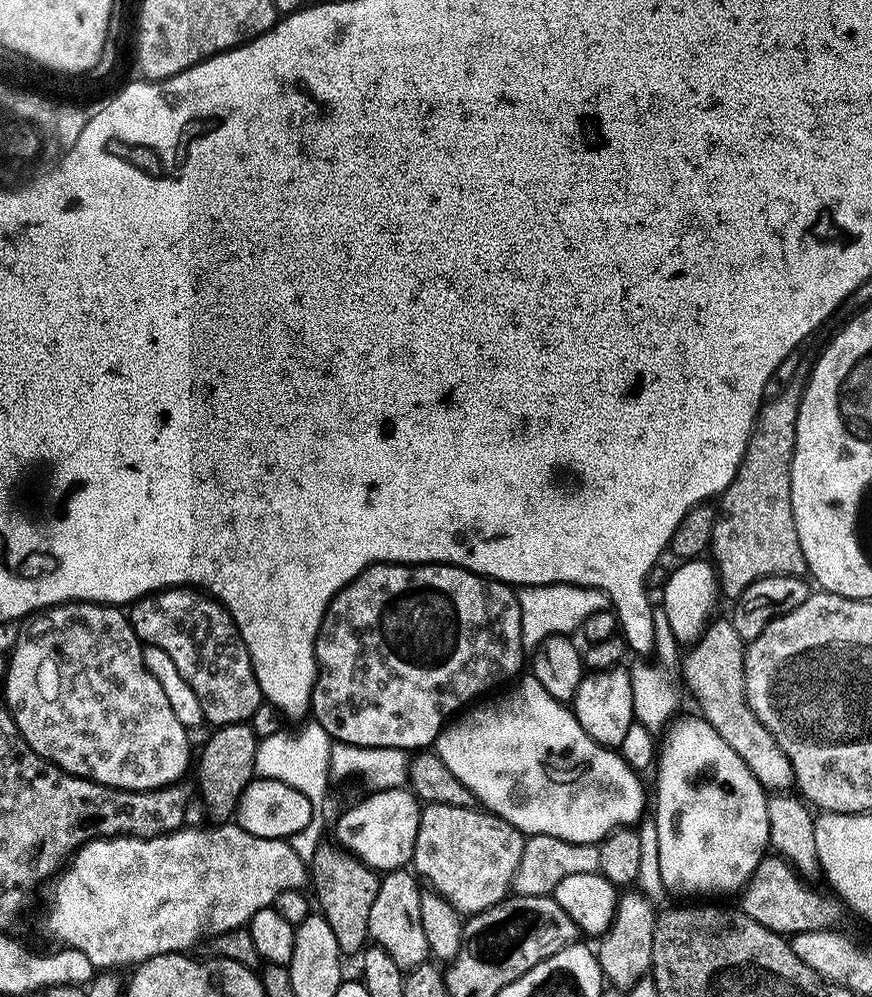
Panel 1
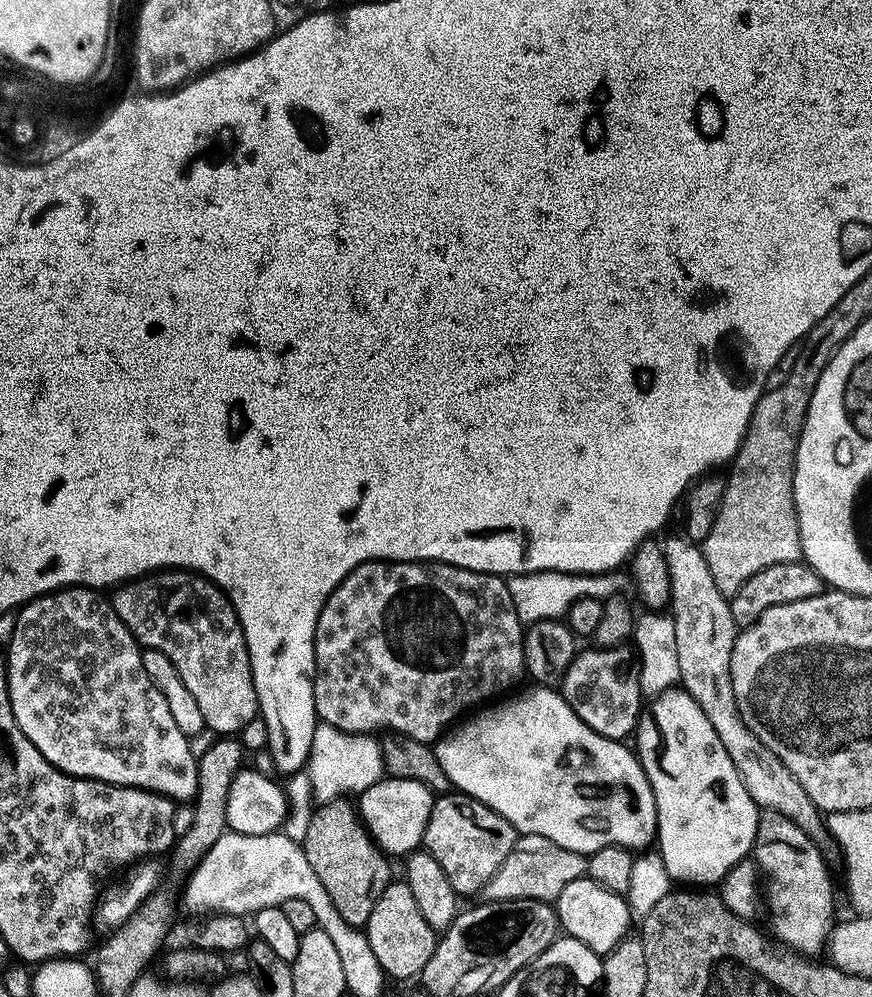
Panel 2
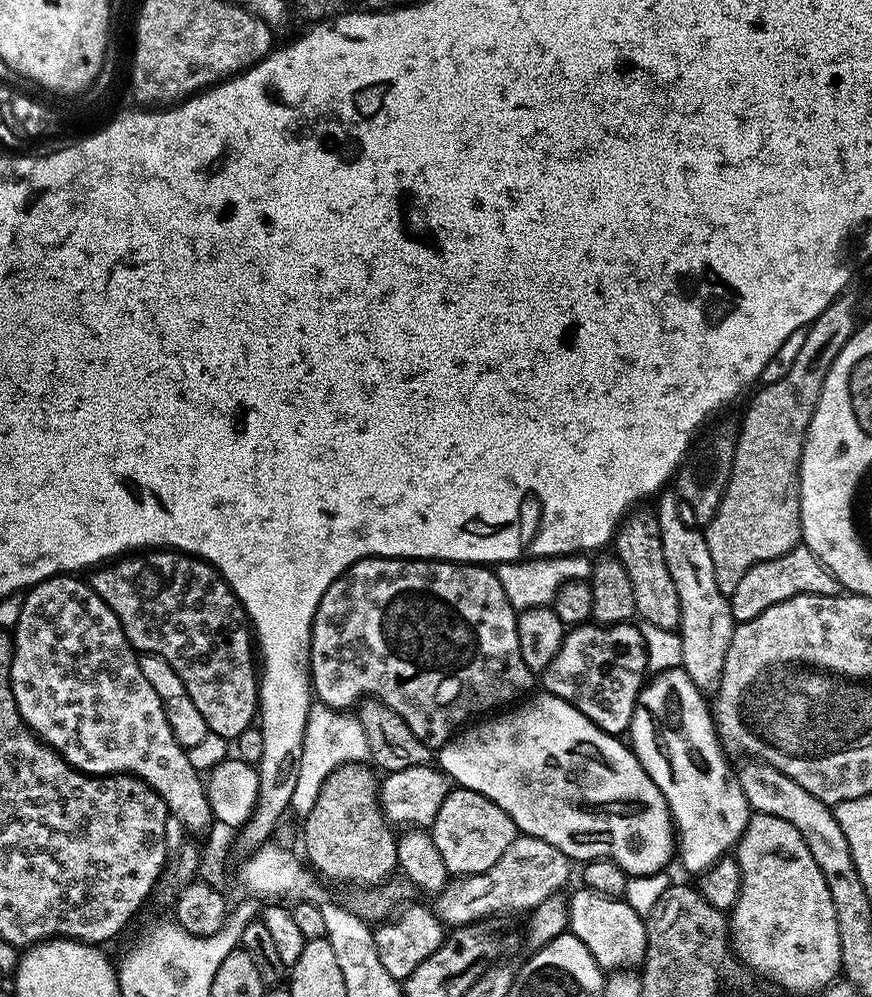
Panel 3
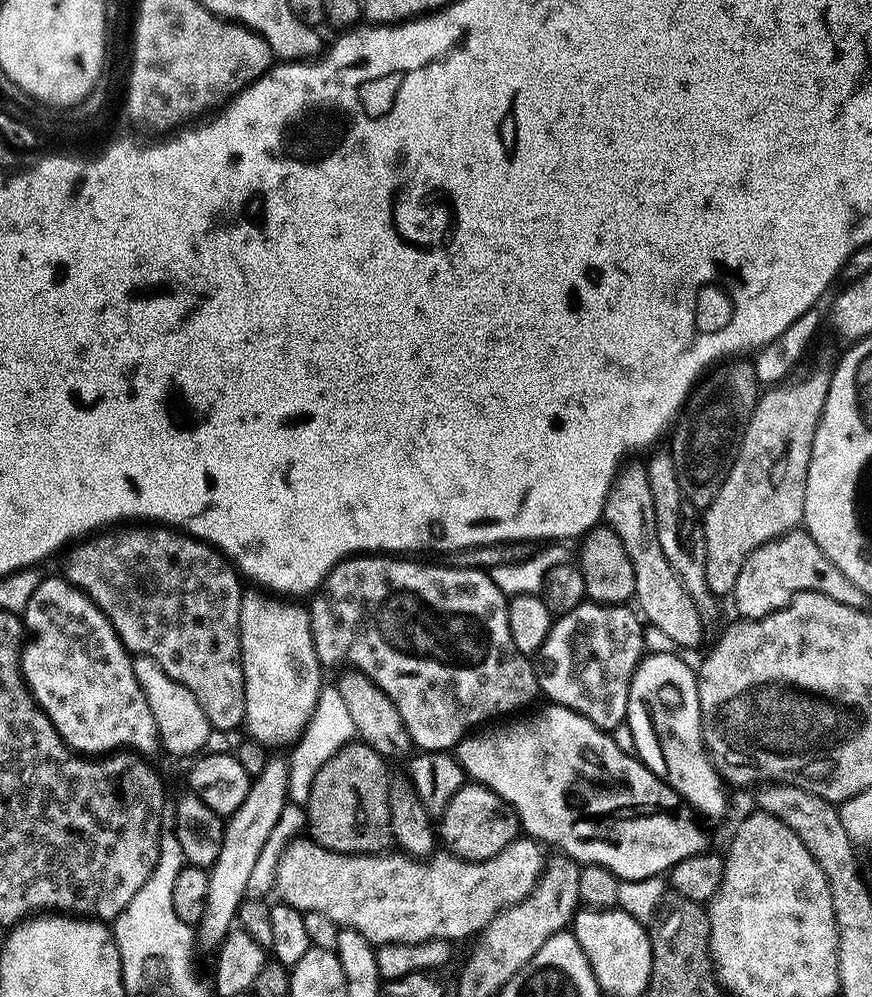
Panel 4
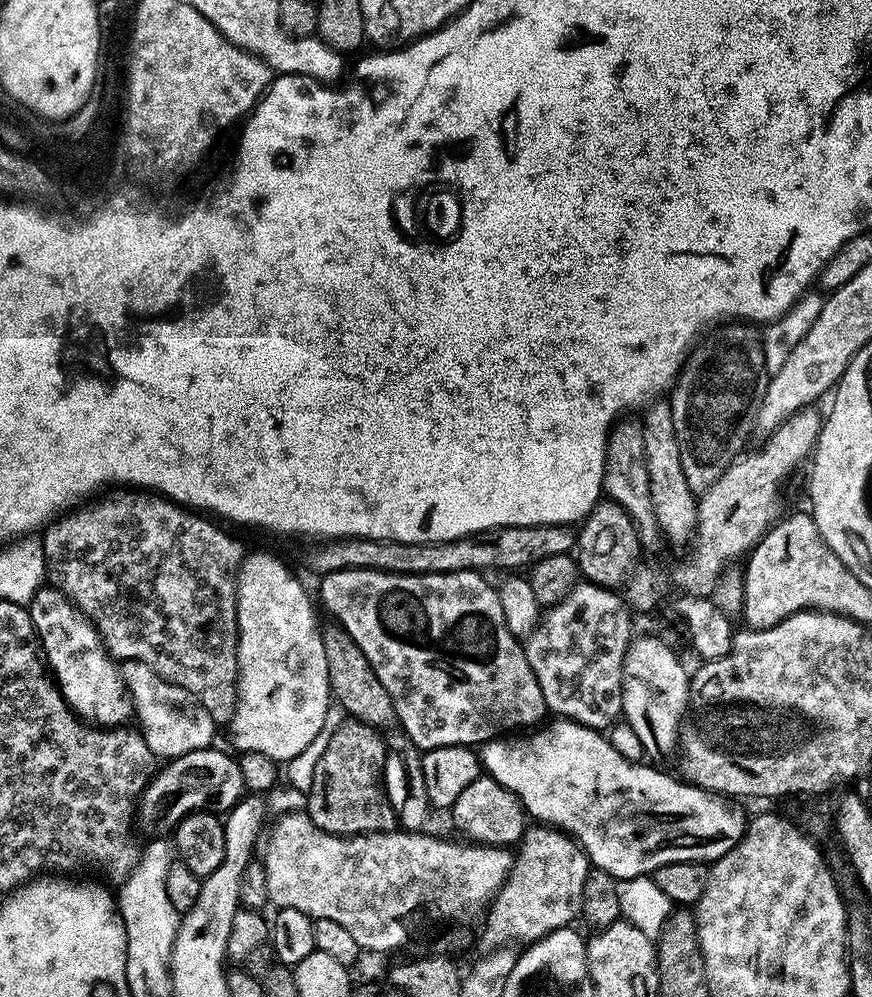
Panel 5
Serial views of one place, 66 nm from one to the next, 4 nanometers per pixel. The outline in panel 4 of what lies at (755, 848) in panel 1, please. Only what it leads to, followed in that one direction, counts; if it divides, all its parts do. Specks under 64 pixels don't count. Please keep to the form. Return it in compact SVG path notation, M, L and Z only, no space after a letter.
M673 653L648 654L638 666L630 686L626 721L627 731L632 731L631 747L638 759L701 817L724 816L728 812L729 789L712 765L704 744L698 672L677 656Z

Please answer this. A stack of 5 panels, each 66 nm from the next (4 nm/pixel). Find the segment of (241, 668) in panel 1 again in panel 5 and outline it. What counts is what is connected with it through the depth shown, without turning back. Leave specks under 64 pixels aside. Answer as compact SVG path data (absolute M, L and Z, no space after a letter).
M112 490L101 495L95 502L85 503L79 510L73 510L49 524L43 529L42 541L51 587L67 596L80 609L80 613L96 627L113 660L117 662L133 660L150 666L154 674L158 674L166 682L186 690L186 694L193 696L208 711L210 718L214 718L217 726L228 726L236 716L240 689L238 586L240 585L240 567L244 565L246 551L244 552L243 546L238 541L231 540L219 526L221 527L219 523L181 505L173 504L171 500L159 494L149 494L143 490Z

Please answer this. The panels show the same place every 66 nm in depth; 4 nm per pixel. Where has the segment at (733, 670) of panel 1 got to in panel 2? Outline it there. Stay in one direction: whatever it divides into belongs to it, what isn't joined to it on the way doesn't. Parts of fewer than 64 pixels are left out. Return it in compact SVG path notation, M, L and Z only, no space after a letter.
M680 538L663 541L662 547L672 579L670 615L677 628L681 667L679 683L683 691L688 692L690 698L702 706L702 714L710 718L710 726L714 726L718 738L722 738L722 746L726 746L756 805L764 812L777 812L790 818L790 822L794 822L798 830L806 833L811 840L823 841L823 836L826 836L825 813L820 812L810 794L802 790L802 782L798 782L798 778L786 770L786 762L782 762L774 750L767 748L740 717L732 681L732 659L738 629L729 597L718 590L703 551L691 540Z

